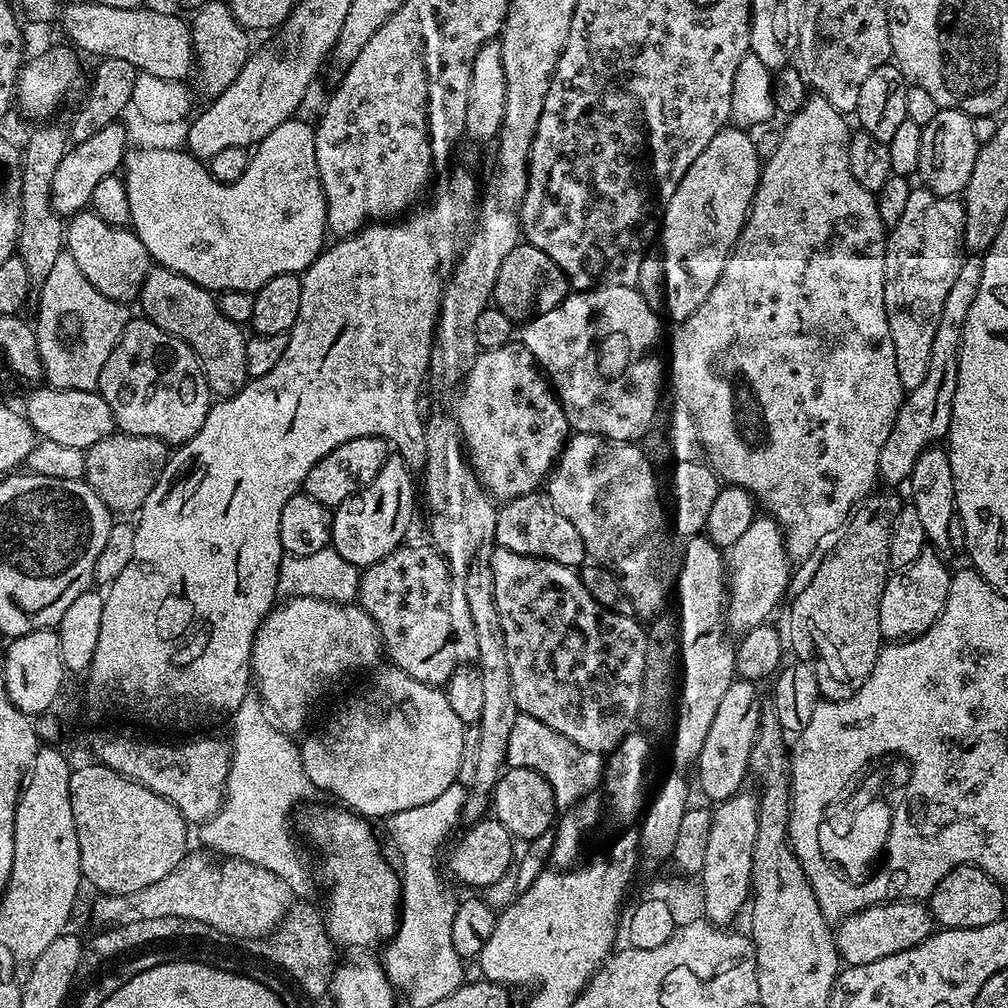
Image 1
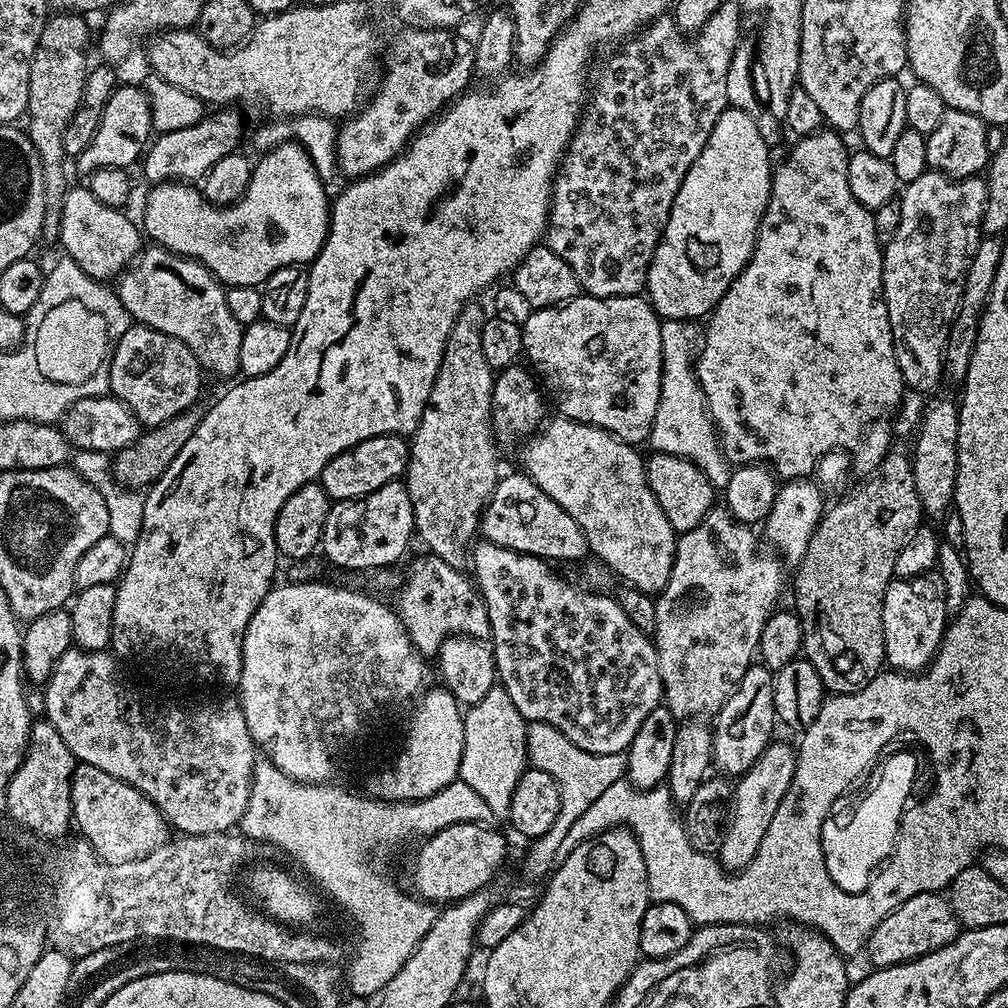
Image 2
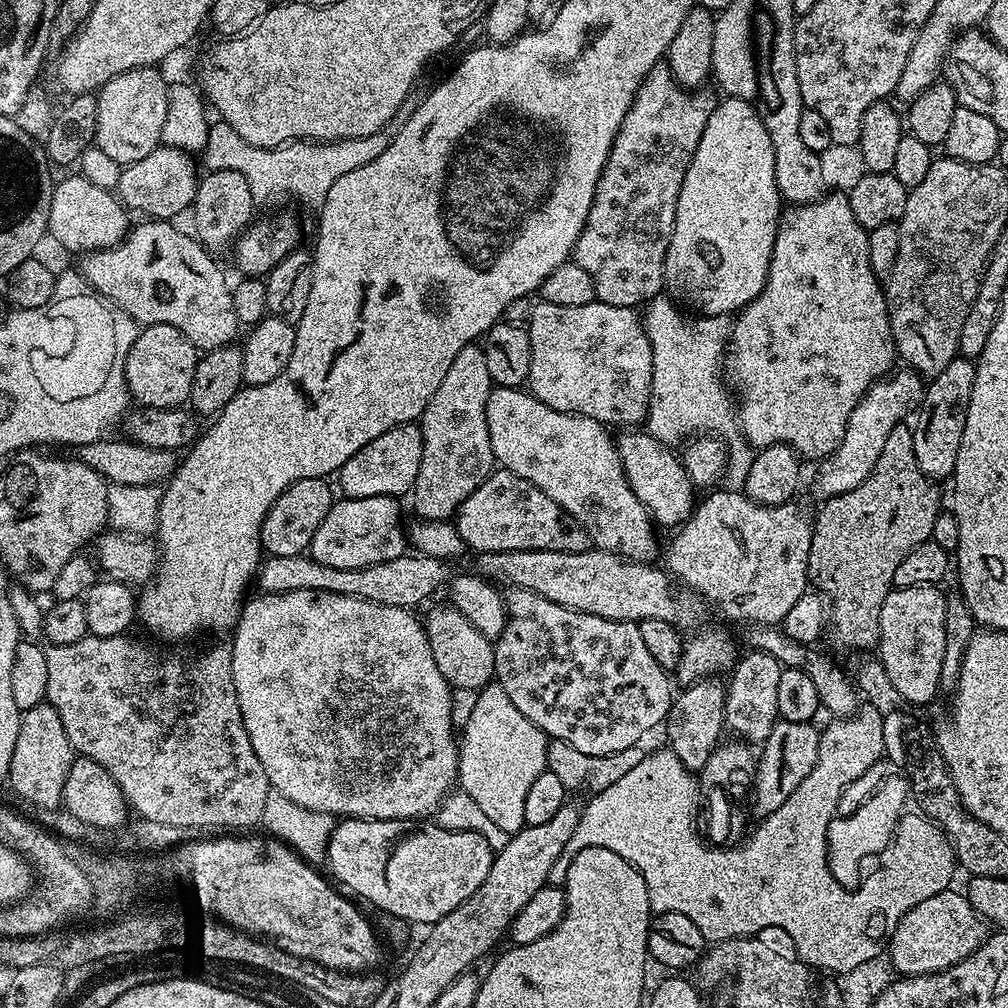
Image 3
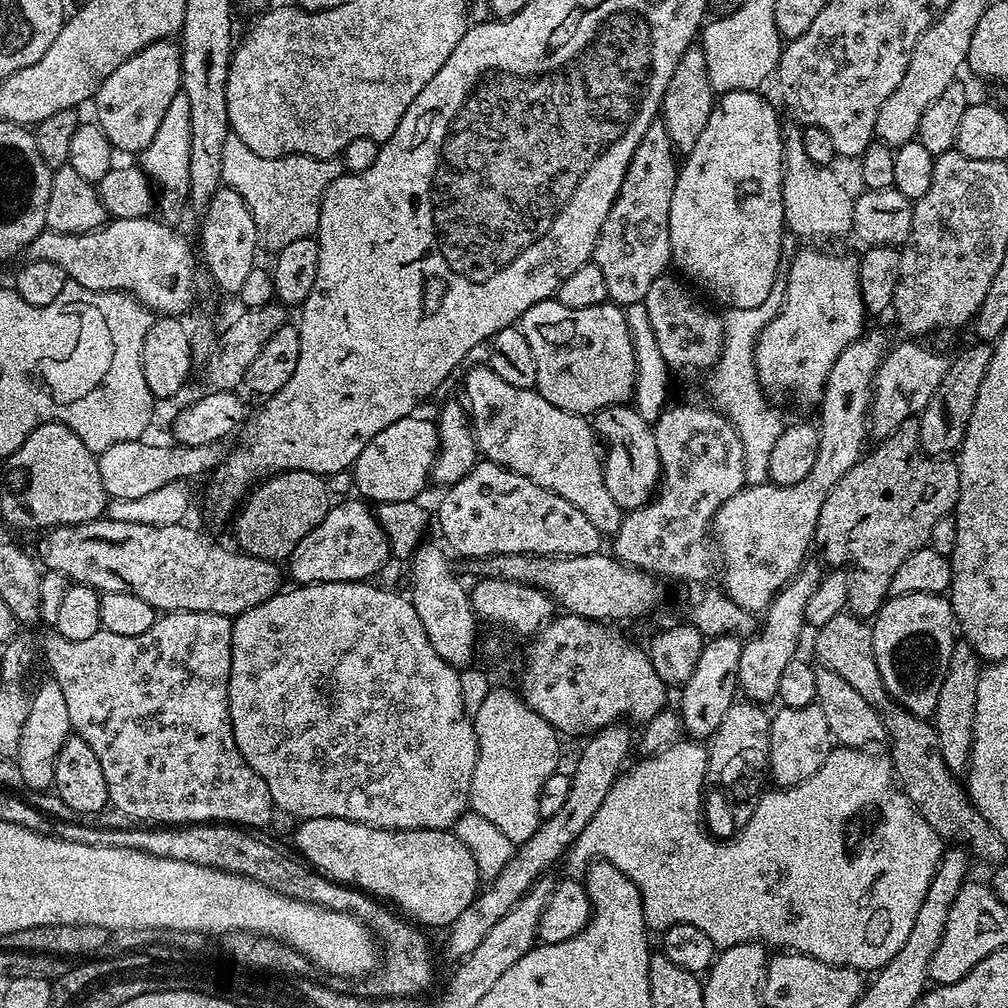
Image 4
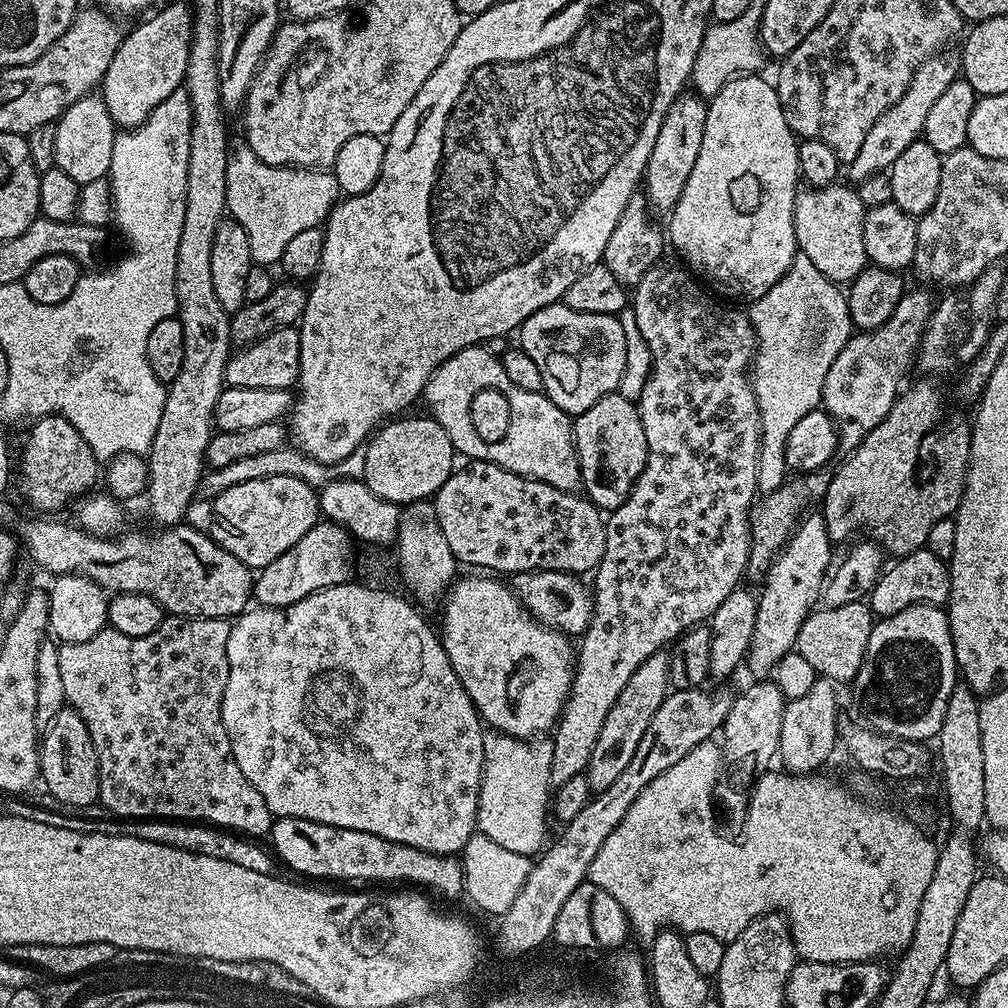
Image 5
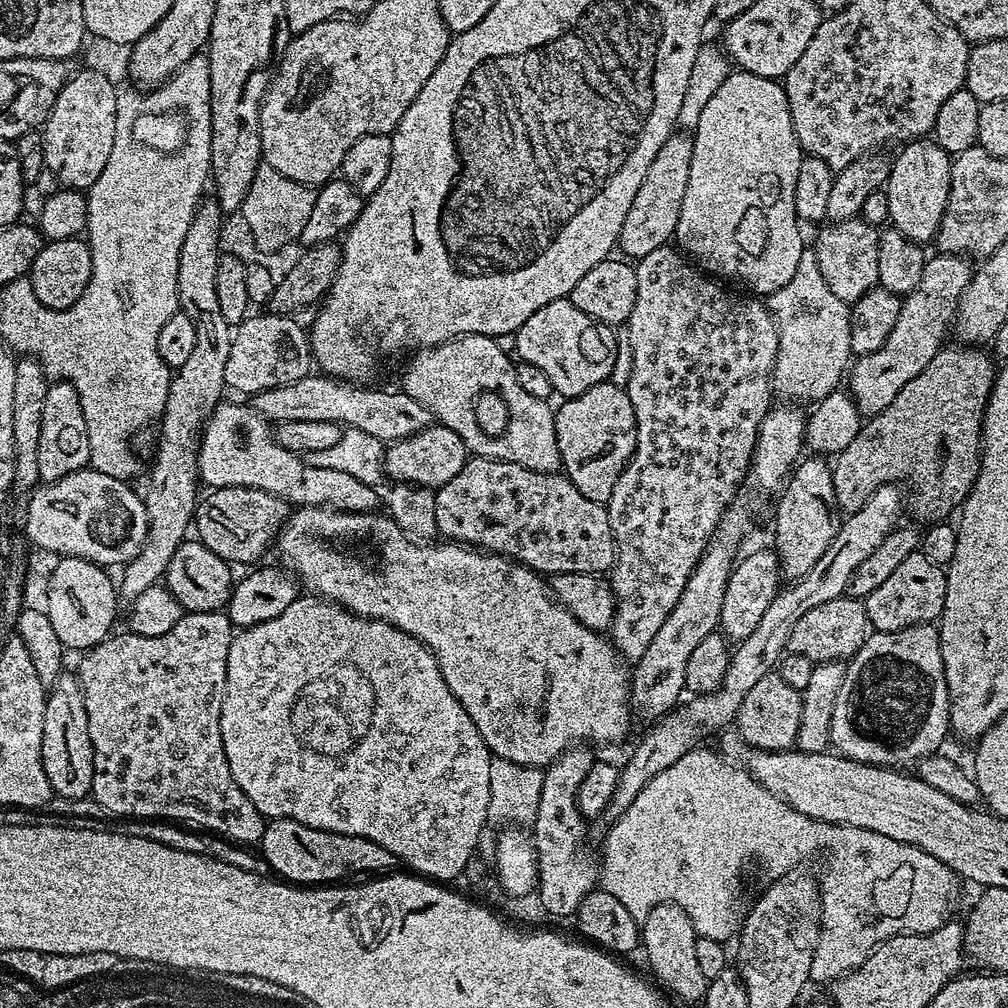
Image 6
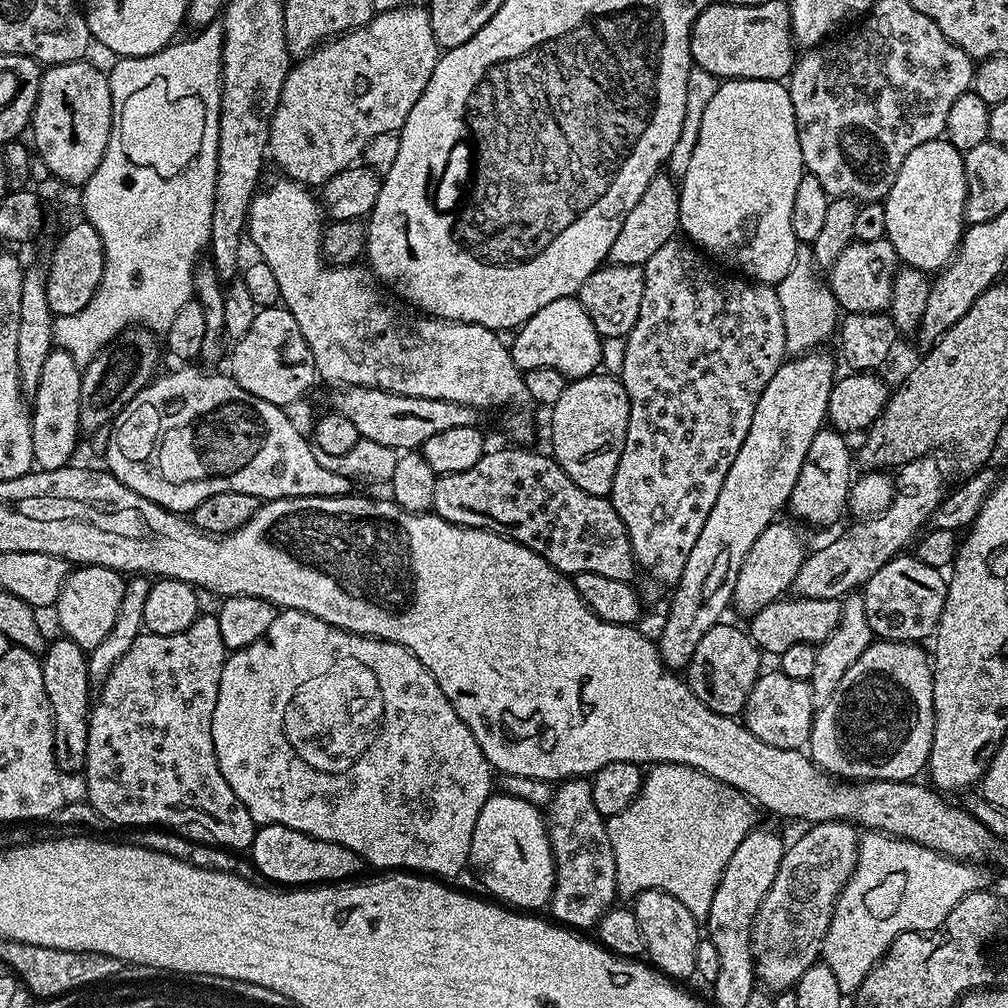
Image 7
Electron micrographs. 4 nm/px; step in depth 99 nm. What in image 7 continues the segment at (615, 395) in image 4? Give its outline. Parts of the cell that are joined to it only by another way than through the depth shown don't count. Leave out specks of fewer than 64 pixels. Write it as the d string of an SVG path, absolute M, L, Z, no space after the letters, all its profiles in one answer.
M567 296L550 302L550 306L542 306L538 314L534 314L521 324L512 337L510 351L512 361L521 370L550 366L564 376L593 375L602 364L602 346L604 340L594 330L594 322L590 322L590 314L580 305L579 299Z

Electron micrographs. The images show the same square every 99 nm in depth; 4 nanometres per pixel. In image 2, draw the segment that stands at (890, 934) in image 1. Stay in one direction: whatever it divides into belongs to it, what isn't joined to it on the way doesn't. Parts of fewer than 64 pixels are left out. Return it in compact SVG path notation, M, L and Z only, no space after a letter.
M937 892L915 894L893 910L868 937L866 953L873 969L889 968L922 958L926 953L938 950L954 942L962 931L962 925L954 914L947 895Z

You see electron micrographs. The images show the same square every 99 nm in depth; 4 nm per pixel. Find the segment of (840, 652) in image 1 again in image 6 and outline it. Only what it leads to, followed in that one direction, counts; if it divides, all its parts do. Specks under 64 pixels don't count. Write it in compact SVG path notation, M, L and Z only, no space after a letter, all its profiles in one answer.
M945 346L940 349L922 374L910 378L894 402L886 406L877 416L867 417L861 423L858 434L846 450L834 457L832 477L834 478L834 498L837 509L851 514L868 501L870 494L883 484L905 486L912 491L912 512L925 525L944 522L957 511L970 494L980 473L980 446L984 434L984 407L992 393L996 381L997 365L987 351L976 346Z

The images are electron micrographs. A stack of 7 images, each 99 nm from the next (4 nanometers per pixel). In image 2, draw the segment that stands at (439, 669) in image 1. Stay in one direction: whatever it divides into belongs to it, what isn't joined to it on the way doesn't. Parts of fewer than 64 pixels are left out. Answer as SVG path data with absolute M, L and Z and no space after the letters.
M423 554L408 568L408 576L403 577L402 583L395 593L394 607L397 616L400 617L402 626L410 638L410 642L420 651L425 658L435 657L439 652L442 642L446 642L448 636L469 636L475 640L487 641L492 634L490 626L490 614L483 598L480 597L480 590L475 583L461 569L442 562L442 558L431 554Z

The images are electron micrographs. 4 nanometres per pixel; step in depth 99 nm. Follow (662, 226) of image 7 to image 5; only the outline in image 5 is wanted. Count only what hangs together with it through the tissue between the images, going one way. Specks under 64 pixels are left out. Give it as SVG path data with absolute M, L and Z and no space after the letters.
M681 94L670 110L666 110L666 118L662 118L662 126L658 126L658 138L654 138L654 150L650 150L642 177L642 192L648 197L649 209L671 213L682 190L686 190L686 178L690 178L690 170L694 170L694 162L702 151L707 113L705 97L695 94Z

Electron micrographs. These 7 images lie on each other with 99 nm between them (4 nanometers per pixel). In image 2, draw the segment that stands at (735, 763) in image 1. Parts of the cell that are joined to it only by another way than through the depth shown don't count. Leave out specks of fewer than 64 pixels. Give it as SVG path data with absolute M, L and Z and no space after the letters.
M759 662L753 663L752 667L746 670L746 674L742 674L742 682L738 682L734 694L730 694L728 701L720 707L719 712L715 713L716 724L714 723L712 728L712 762L715 771L720 771L717 773L728 778L743 776L746 770L750 770L750 766L754 766L754 762L760 757L762 750L766 750L768 745L773 743L772 727L777 727L778 724L774 706L773 679L773 669L765 668Z

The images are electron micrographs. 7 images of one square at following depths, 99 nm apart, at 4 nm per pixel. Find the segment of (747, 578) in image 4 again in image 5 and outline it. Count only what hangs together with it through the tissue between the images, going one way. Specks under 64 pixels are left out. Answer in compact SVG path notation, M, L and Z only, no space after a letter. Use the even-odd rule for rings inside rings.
M905 291L898 306L894 306L894 314L890 314L882 326L869 332L857 331L848 339L838 358L834 358L834 366L830 366L826 374L822 408L836 423L841 453L853 452L862 438L890 414L902 388L900 379L907 374L908 367L913 367L933 307L930 293ZM821 470L809 472L803 478L789 479L781 488L761 495L755 501L750 513L750 535L752 545L748 555L748 572L763 574L767 572L777 554L784 549L785 542L791 538L798 521L805 510L811 509L815 502L823 501L826 490L832 481L832 472Z

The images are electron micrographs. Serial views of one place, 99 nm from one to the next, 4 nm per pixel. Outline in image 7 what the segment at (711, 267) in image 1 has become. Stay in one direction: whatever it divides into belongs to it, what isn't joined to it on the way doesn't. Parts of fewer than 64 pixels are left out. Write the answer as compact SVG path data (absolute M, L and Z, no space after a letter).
M725 79L720 85L718 94L710 98L706 111L702 113L702 126L698 130L698 146L694 146L694 155L690 157L690 166L686 166L686 174L679 181L680 189L680 227L679 231L697 249L703 250L709 257L717 261L725 260L733 264L737 273L743 274L747 279L758 284L779 284L786 274L790 274L790 266L794 266L794 254L798 247L798 241L794 234L792 215L794 214L794 193L798 191L798 182L806 175L802 150L798 146L798 126L794 106L790 102L790 94L787 87L779 80L730 80Z

